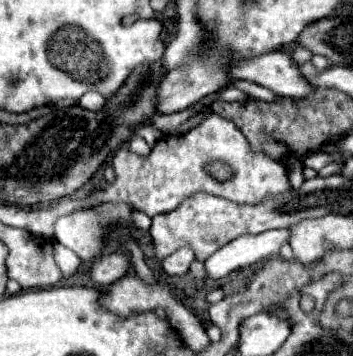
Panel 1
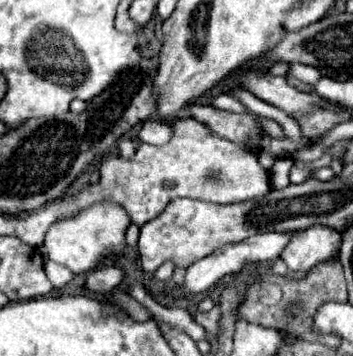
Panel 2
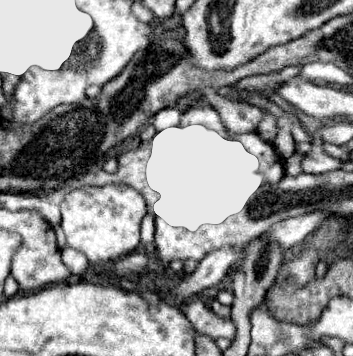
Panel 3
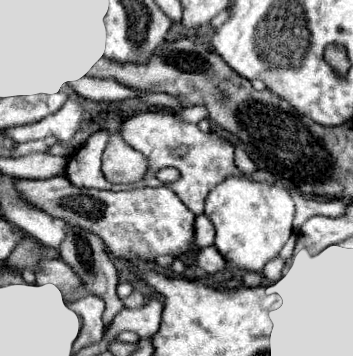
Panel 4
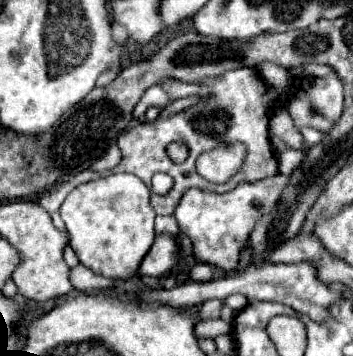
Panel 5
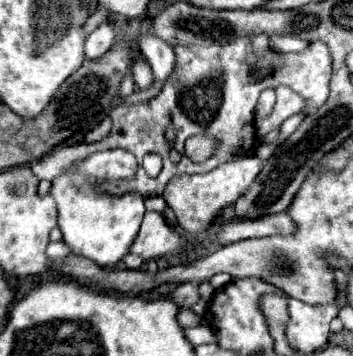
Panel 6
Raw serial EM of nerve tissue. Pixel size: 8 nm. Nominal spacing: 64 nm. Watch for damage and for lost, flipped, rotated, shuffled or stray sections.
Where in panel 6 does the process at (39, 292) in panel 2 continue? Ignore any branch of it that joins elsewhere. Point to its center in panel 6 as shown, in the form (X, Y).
(22, 224)

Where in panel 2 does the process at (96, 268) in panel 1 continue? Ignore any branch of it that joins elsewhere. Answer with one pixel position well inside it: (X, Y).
(105, 279)

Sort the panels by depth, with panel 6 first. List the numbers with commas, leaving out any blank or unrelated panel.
6, 5, 4, 3, 2, 1

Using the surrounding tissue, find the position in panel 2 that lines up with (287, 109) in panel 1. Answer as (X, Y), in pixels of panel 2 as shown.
(271, 116)

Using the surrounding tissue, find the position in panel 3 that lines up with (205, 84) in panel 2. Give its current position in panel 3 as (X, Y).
(223, 77)

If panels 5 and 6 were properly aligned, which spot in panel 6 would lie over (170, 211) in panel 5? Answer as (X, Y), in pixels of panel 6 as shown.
(158, 192)

